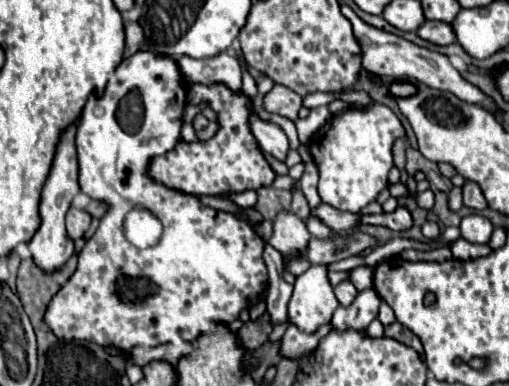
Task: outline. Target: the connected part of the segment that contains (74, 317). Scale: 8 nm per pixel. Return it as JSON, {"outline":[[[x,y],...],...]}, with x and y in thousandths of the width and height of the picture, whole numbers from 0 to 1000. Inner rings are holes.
{"outline":[[[271,132],[267,142],[259,142],[255,153],[240,158],[232,168],[232,179],[216,194],[212,205],[212,220],[204,231],[204,246],[200,251],[189,251],[181,246],[177,262],[169,267],[165,288],[161,288],[161,303],[153,313],[153,339],[149,339],[149,386],[153,386],[153,474],[157,474],[157,490],[181,510],[181,516],[193,516],[193,521],[204,521],[212,531],[212,547],[208,557],[196,567],[196,588],[193,598],[185,604],[181,619],[169,624],[161,655],[153,661],[153,697],[149,707],[134,723],[134,733],[110,759],[110,769],[102,775],[102,790],[94,795],[94,847],[118,873],[118,878],[169,878],[169,883],[185,883],[193,894],[224,894],[232,904],[244,904],[244,909],[255,909],[259,899],[267,894],[279,894],[279,899],[303,899],[303,894],[318,894],[318,889],[342,889],[342,883],[385,883],[393,868],[397,868],[397,852],[409,847],[409,842],[424,842],[424,837],[436,837],[436,842],[448,842],[456,832],[464,832],[475,811],[475,801],[487,801],[495,790],[503,790],[511,775],[515,775],[515,759],[519,749],[527,744],[527,697],[523,697],[523,681],[515,671],[515,650],[519,650],[519,619],[511,609],[503,609],[491,583],[468,562],[460,562],[456,552],[444,552],[444,547],[424,547],[417,536],[401,536],[397,521],[381,505],[369,505],[369,500],[346,500],[342,490],[330,490],[326,479],[318,474],[306,474],[299,469],[299,459],[291,453],[291,422],[303,402],[322,402],[330,391],[342,386],[346,365],[354,365],[354,329],[358,329],[358,288],[365,277],[365,215],[358,205],[358,189],[350,179],[350,168],[334,153],[334,148],[306,148],[303,137],[295,132]],[[255,241],[267,241],[271,256],[275,256],[275,282],[267,288],[267,319],[255,313],[255,324],[263,329],[267,324],[267,345],[255,350],[251,339],[240,334],[236,313],[232,313],[232,282],[236,282],[236,267],[248,246]],[[259,536],[283,536],[283,541],[295,541],[318,578],[322,578],[322,614],[314,619],[314,630],[306,640],[295,640],[295,645],[271,645],[263,640],[255,624],[248,624],[248,614],[240,609],[240,573],[244,573],[244,557],[248,547],[255,547]],[[255,723],[275,723],[279,738],[283,738],[283,754],[275,759],[244,759],[236,749],[236,728],[255,728]]]}

